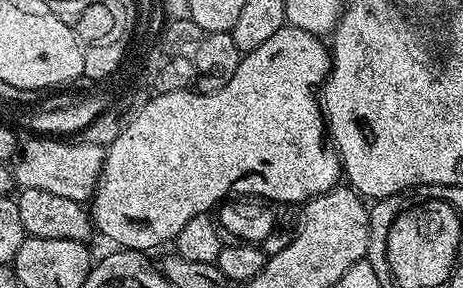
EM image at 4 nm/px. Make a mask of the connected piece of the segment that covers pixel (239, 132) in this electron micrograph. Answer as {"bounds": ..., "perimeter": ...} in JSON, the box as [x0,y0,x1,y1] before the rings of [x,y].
{"bounds":[90,25,342,253],"perimeter":[[[285,25],[282,29],[278,29],[278,33],[274,33],[274,37],[269,37],[264,44],[258,45],[258,49],[247,52],[241,58],[234,77],[230,77],[230,81],[226,81],[226,85],[222,85],[222,89],[203,93],[196,89],[185,89],[153,94],[151,96],[153,99],[137,115],[135,112],[128,122],[124,124],[122,133],[118,133],[118,141],[114,141],[106,149],[104,168],[96,186],[96,193],[90,200],[93,228],[99,234],[101,231],[117,248],[152,253],[155,247],[160,247],[163,243],[171,244],[182,229],[182,225],[186,225],[186,221],[190,221],[199,215],[209,214],[213,210],[211,207],[215,203],[222,202],[227,195],[236,195],[232,197],[255,197],[260,201],[273,199],[276,203],[303,205],[309,199],[331,191],[333,187],[341,182],[342,168],[340,156],[337,155],[335,147],[326,142],[326,120],[321,100],[318,98],[318,92],[323,88],[325,79],[328,78],[329,66],[330,51],[321,36],[306,33],[306,29]]]}

